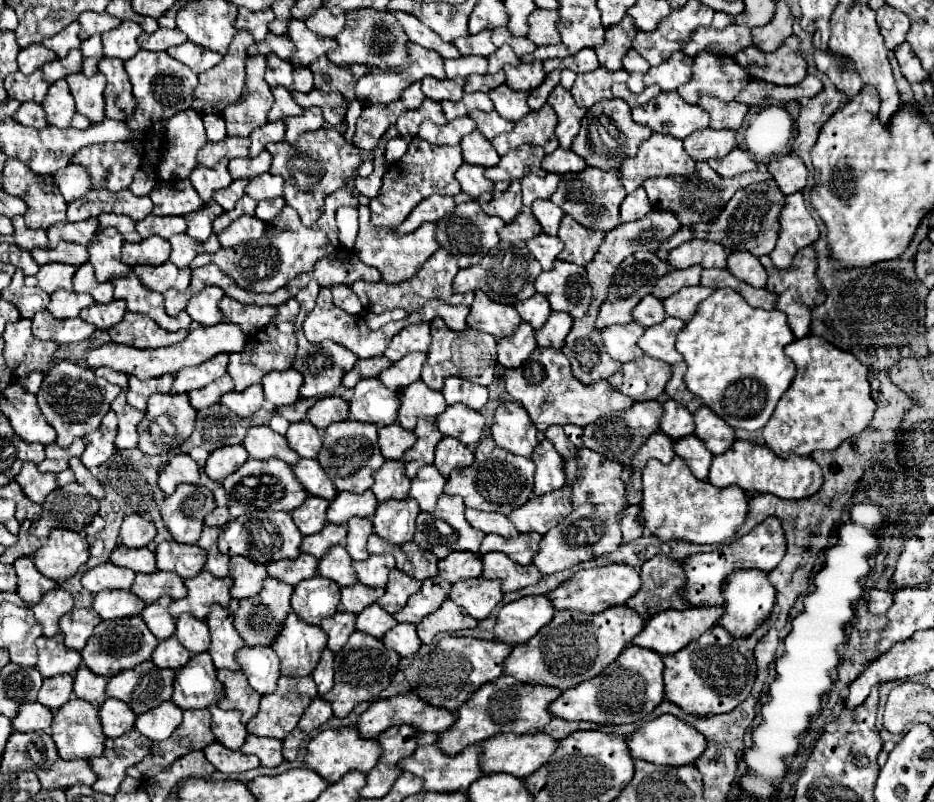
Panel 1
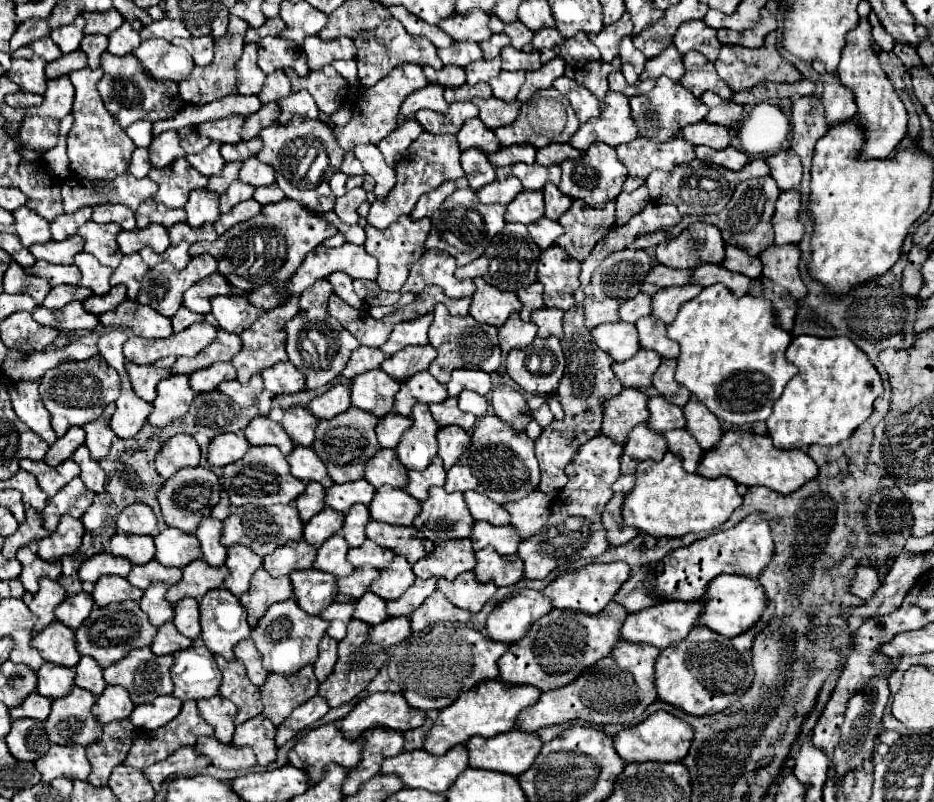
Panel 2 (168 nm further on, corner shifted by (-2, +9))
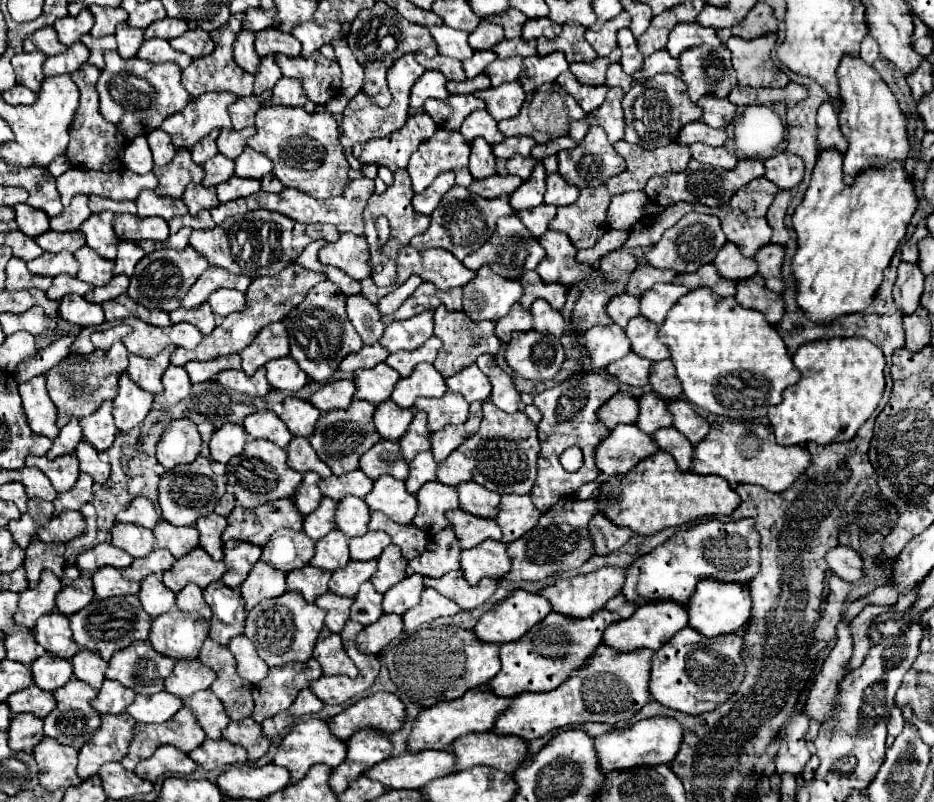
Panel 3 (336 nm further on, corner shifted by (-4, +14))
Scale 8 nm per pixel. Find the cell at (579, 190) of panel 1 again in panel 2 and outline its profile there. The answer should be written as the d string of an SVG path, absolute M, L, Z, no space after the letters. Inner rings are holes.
M595 142L593 146L589 146L585 150L585 154L583 154L583 158L579 162L575 162L575 160L561 162L561 184L559 184L559 190L563 194L571 196L571 198L585 200L589 206L601 208L609 200L617 198L625 178L627 178L627 168L617 160L615 148L611 148L611 146L603 144L603 142Z

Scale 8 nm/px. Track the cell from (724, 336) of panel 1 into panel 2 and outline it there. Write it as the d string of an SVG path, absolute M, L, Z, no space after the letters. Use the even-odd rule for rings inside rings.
M721 284L707 286L699 292L699 296L685 302L679 308L677 318L667 326L667 336L677 340L681 346L675 380L683 384L699 402L703 402L721 422L729 422L733 426L767 420L775 400L781 396L787 382L797 374L797 368L785 360L785 350L791 344L791 336L775 324L771 302L749 294L735 298Z

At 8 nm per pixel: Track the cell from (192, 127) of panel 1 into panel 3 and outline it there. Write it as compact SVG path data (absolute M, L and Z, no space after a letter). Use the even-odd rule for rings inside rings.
M155 129L153 133L149 133L147 141L149 141L149 147L153 151L153 163L155 165L167 165L177 153L175 145L171 143L171 137L167 133L163 133L161 129Z

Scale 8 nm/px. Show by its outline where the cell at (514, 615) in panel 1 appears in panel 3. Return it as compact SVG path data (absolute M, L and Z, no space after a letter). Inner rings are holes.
M517 589L483 613L473 631L487 643L511 643L523 637L551 611L549 601L545 601L539 593Z

